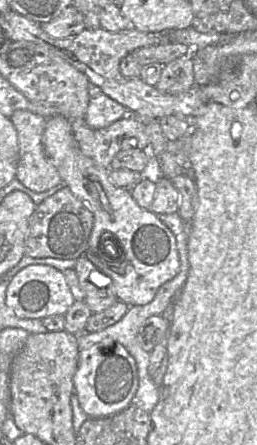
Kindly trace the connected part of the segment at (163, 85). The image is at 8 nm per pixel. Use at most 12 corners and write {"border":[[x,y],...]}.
{"border":[[190,51],[163,66],[155,87],[176,95],[194,84]]}

